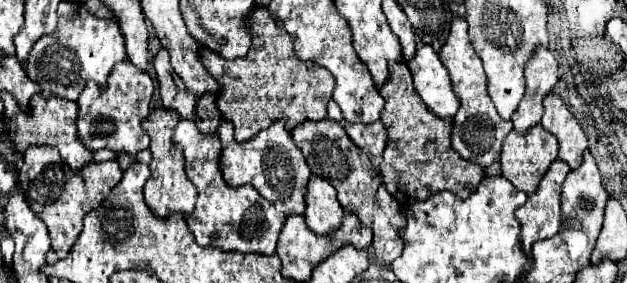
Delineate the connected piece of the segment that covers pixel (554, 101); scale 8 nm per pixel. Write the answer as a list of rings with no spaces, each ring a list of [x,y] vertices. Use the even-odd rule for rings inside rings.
[[[548,95],[544,99],[544,117],[542,127],[552,133],[560,143],[560,161],[566,161],[570,169],[580,167],[582,153],[588,147],[586,135],[576,121],[576,117],[570,113],[570,109],[564,105],[564,101],[558,95]]]

